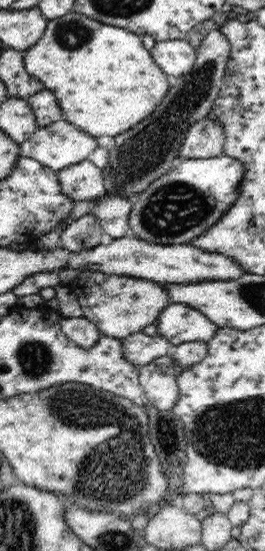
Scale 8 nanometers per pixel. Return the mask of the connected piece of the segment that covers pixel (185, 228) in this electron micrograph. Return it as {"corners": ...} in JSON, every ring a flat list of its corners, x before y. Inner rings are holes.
{"corners":[[231,156,182,160,178,168,170,169,135,197,130,227,137,239,153,244,185,244,198,240,234,208,244,178,245,164]]}

